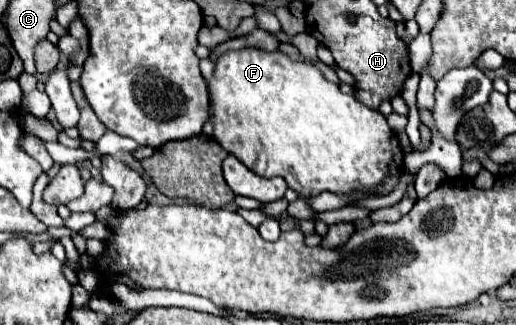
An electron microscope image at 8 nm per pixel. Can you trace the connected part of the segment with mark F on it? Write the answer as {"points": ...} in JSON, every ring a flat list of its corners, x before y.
{"points":[[239,49,239,51,227,51,223,53,217,63,215,63,215,71,213,71,213,79,209,81,209,93,211,93,211,109,213,109,213,125,215,125,215,133,213,137,217,139,217,143,231,155,235,155,241,163,245,163,253,173,261,175,261,177,283,177,287,181,287,185,299,193,299,197,313,197,313,195,319,195,323,191,331,191,331,193,337,193,337,195,351,195,355,191,359,193,371,193,375,189,379,189,383,185,383,181,389,177,389,175,395,175,395,173,401,173,403,171,403,151,401,151,401,145,399,145,399,139,397,135,389,129,387,125,387,119,375,111,375,109,369,109,365,107,363,103,359,103,353,95,345,95,339,91,339,87,335,83,329,83,323,73,309,65,309,63,299,63,299,61,291,61,285,53,281,51,273,51,273,53,267,53,267,51,261,51,261,49]]}

